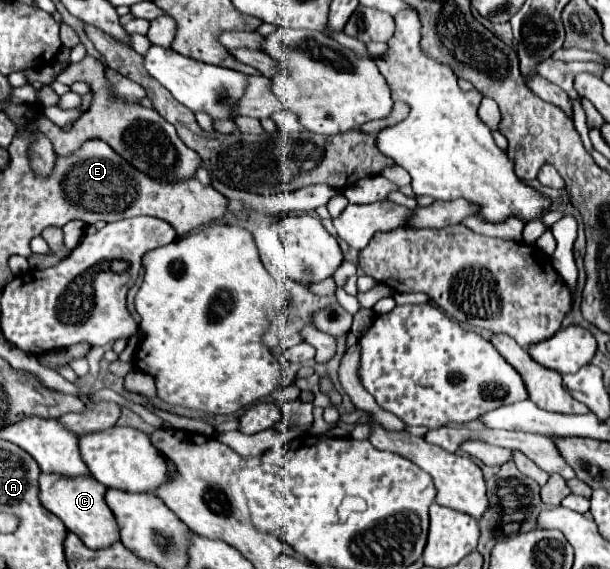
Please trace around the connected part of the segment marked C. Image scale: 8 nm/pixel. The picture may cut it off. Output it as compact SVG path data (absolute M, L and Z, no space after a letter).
M41 473L39 475L39 501L41 505L57 515L65 527L75 533L89 549L105 549L119 539L117 521L111 509L105 505L105 487L97 483L93 477L61 477L55 473Z

